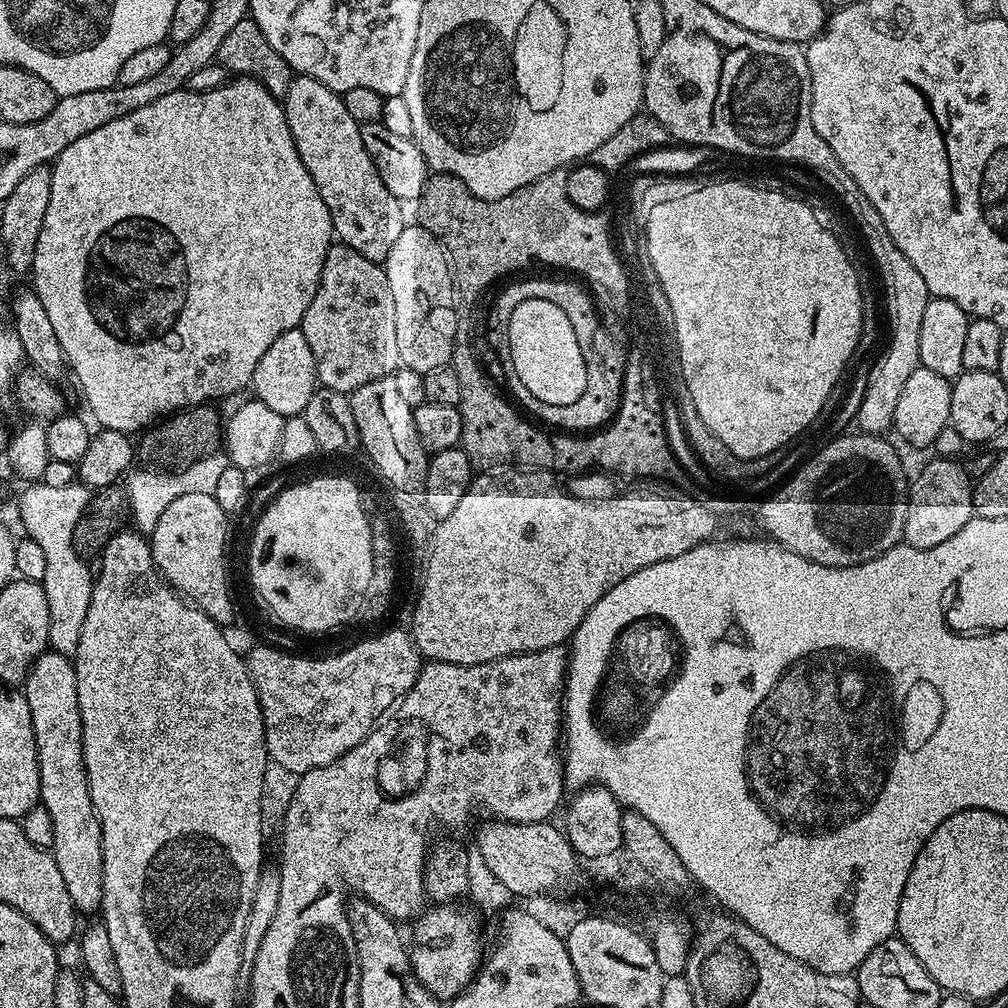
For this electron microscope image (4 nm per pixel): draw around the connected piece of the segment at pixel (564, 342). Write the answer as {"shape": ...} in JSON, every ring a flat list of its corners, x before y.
{"shape":[[528,300,528,304,516,308,516,316,512,316,512,360,516,360,516,365,510,372,520,372,518,383,539,401,550,406,566,406,581,395,584,364,580,364,580,348,576,348,576,336,572,336,564,312,552,308,551,303]]}

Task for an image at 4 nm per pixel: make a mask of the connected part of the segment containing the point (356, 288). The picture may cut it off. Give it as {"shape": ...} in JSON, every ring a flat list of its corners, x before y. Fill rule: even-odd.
{"shape":[[334,242,328,248,318,290,310,306,306,306,299,330,310,346,310,354,314,354,317,381,335,392,350,394,358,390,358,386,393,375,401,367,398,333,394,330,394,294,390,294,390,282,384,273,383,263,375,264,370,262,370,258,362,258,358,250,350,250,350,246,345,244]]}

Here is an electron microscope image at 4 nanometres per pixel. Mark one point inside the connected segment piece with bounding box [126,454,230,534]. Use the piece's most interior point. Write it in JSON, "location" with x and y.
{"location":[150,490]}

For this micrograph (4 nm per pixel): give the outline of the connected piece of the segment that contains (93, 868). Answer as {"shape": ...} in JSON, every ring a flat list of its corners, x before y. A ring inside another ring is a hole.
{"shape":[[46,650,36,659,27,678,24,679,22,691,30,706,30,718,34,722,34,738,38,750,38,774,40,775,40,803,46,806,50,819,54,821,54,842,51,854,58,862,58,870,70,890,77,913,100,912,102,902,102,882,104,881,104,851,102,850,102,826,90,798,88,775,82,754,82,718,78,710,78,678,75,663,69,657]]}

